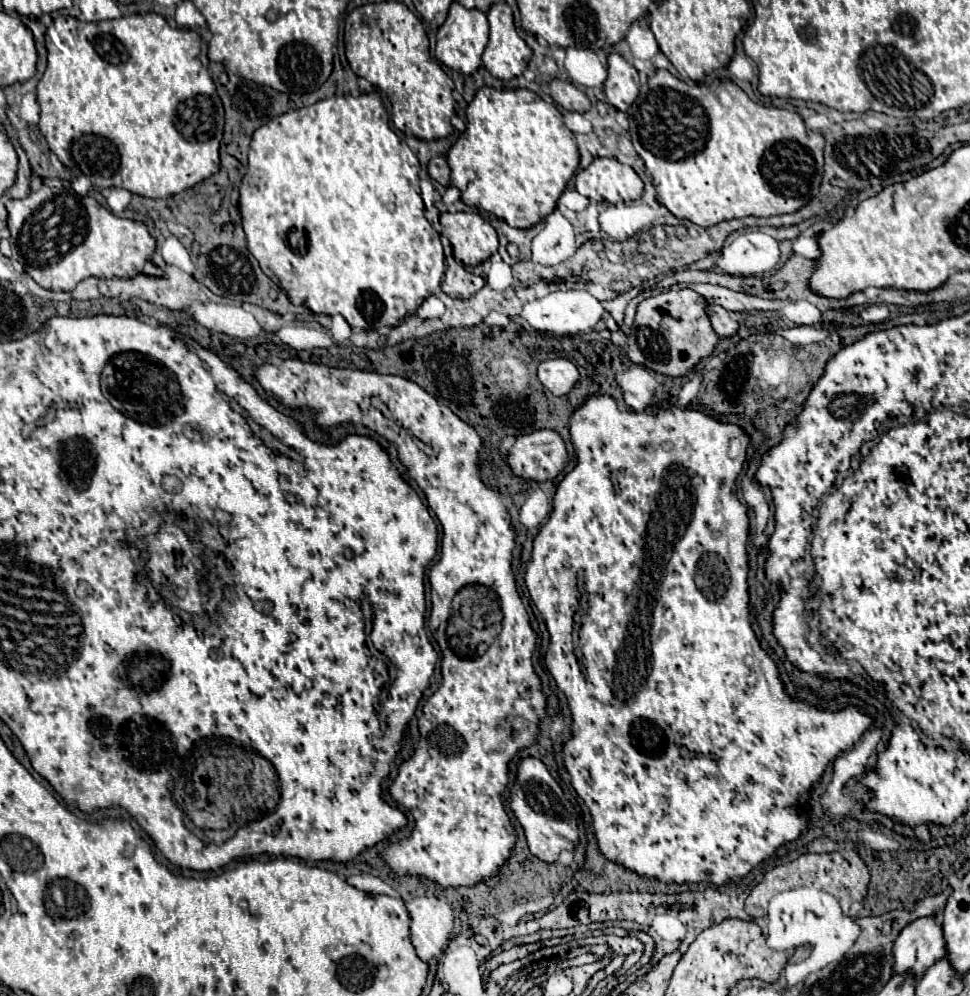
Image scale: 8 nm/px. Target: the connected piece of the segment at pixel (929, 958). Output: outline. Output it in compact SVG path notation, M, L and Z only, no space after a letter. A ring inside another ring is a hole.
M923 916L907 924L893 946L893 974L915 972L921 980L925 970L941 956L945 956L945 936L935 916Z

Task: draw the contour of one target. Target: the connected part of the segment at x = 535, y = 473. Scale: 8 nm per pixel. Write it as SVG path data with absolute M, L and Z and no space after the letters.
M535 430L517 436L505 458L513 476L525 480L553 480L567 464L567 450L553 430Z

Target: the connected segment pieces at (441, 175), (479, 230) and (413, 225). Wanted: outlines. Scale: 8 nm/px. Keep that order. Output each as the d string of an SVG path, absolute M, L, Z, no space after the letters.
M435 156L429 160L429 176L443 186L451 184L451 170L449 170L449 164L443 156Z
M455 212L455 213L441 213L439 218L443 230L441 234L447 236L451 240L451 246L453 246L453 256L467 264L467 266L477 266L481 262L485 262L491 254L497 252L499 248L499 240L497 240L497 232L495 228L483 220L478 213L474 212Z
M377 92L355 96L331 96L325 100L319 100L311 106L285 112L261 128L253 132L251 138L251 152L249 152L249 168L241 182L241 196L239 196L239 212L243 218L243 228L247 241L247 248L259 262L261 270L275 280L289 296L289 300L295 306L305 306L315 314L341 314L351 328L365 328L365 330L377 330L381 326L397 326L399 320L407 312L415 312L423 300L439 290L439 284L443 280L445 264L443 264L443 248L439 242L439 232L427 222L425 218L425 206L421 200L419 190L419 160L411 152L411 148L399 140L399 136L389 128L389 114L383 104L381 96Z

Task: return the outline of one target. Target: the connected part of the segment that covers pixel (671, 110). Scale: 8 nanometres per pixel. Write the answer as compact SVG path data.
M657 70L647 80L647 84L641 86L641 94L629 108L629 134L631 134L637 154L643 158L647 170L653 174L653 182L657 184L657 200L663 206L667 206L667 210L671 214L675 214L677 218L691 220L697 226L713 226L723 220L745 218L745 216L779 216L779 214L797 212L801 206L805 206L819 192L819 184L821 184L821 176L823 176L823 146L825 146L823 136L807 130L803 124L803 118L797 112L789 112L789 110L753 102L733 80L715 80L709 86L707 84L689 86L683 80L675 78L671 72Z

